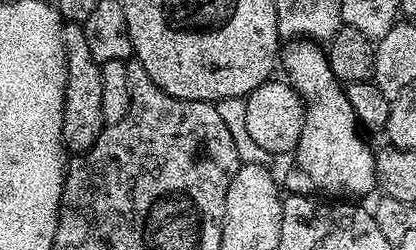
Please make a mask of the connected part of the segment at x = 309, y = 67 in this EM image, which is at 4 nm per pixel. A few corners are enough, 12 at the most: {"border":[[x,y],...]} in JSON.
{"border":[[317,41],[283,49],[304,97],[289,193],[360,198],[376,158]]}

